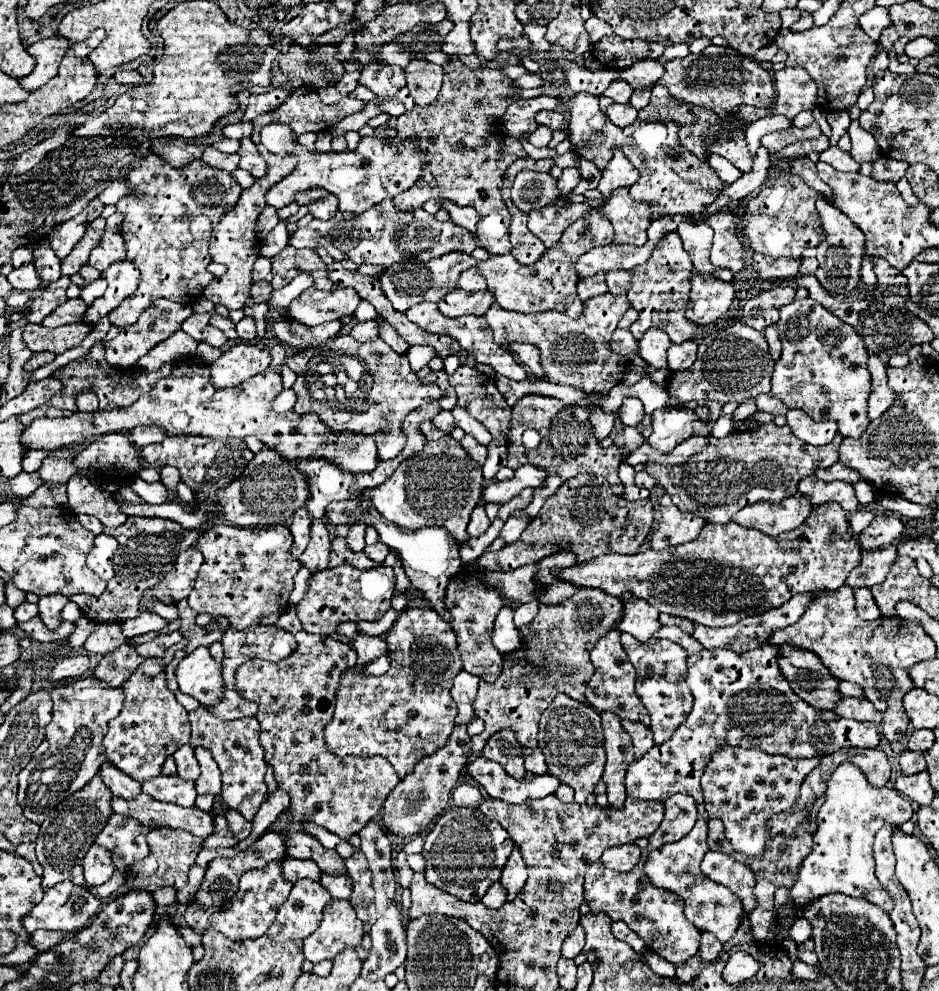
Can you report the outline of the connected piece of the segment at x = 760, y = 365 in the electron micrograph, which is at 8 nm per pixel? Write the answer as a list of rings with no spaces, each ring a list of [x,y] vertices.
[[[736,322],[720,332],[714,332],[702,340],[698,346],[698,358],[690,370],[676,372],[670,376],[666,388],[668,394],[682,402],[698,402],[698,400],[716,400],[716,402],[746,402],[748,398],[756,398],[762,392],[770,392],[774,360],[768,352],[768,344],[764,332],[746,326],[744,322]]]

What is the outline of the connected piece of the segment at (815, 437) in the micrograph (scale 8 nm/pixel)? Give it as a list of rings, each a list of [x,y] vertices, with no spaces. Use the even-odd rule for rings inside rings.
[[[790,410],[786,414],[786,420],[788,420],[788,426],[792,428],[794,436],[806,444],[812,444],[812,446],[830,444],[838,432],[838,424],[834,424],[830,420],[828,422],[814,422],[802,410]]]

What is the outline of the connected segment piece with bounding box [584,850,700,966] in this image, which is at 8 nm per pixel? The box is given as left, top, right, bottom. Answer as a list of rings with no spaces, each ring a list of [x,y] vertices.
[[[648,850],[642,852],[640,864],[636,864],[630,872],[616,872],[606,868],[602,862],[594,862],[586,872],[584,898],[592,912],[606,912],[614,922],[626,922],[646,942],[648,950],[666,958],[674,966],[680,966],[698,952],[700,930],[684,916],[684,902],[676,894],[660,890],[648,882],[644,874],[646,856]]]

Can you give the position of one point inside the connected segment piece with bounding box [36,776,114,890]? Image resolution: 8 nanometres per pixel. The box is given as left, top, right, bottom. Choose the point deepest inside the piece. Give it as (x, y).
(64, 833)

